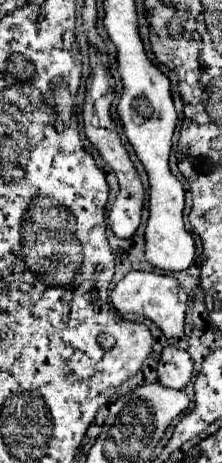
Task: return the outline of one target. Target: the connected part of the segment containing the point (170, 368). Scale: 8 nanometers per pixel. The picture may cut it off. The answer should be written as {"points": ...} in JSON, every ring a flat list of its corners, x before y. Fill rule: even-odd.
{"points":[[166,345,158,363,158,383,162,383,162,387,170,387,170,389,186,389,186,385,192,379,192,371,194,371,194,361,192,357,176,347,176,345]]}

